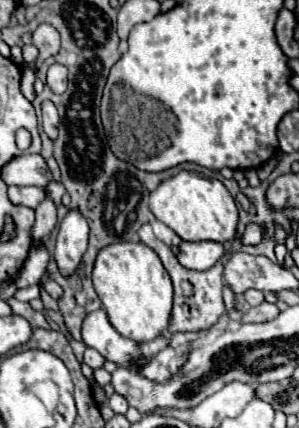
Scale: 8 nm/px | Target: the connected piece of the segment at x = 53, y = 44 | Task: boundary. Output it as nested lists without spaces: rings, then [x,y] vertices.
[[[39,24],[33,30],[33,44],[39,48],[39,58],[55,56],[59,52],[59,32],[49,24]]]

